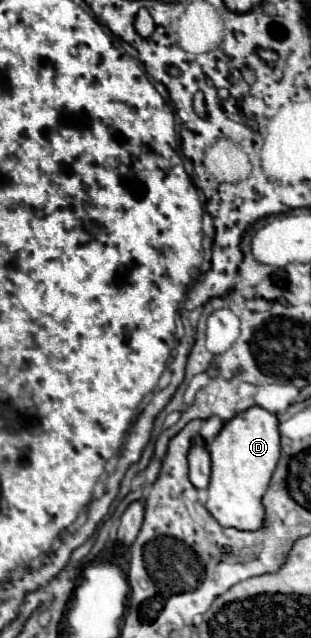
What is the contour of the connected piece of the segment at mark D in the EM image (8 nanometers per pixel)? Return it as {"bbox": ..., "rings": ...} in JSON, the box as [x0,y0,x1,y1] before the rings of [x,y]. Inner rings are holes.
{"bbox":[207,407,279,529],"rings":[[[249,407],[229,419],[209,443],[211,481],[207,487],[207,509],[223,527],[259,529],[263,523],[261,497],[279,461],[279,421],[263,407]]]}

